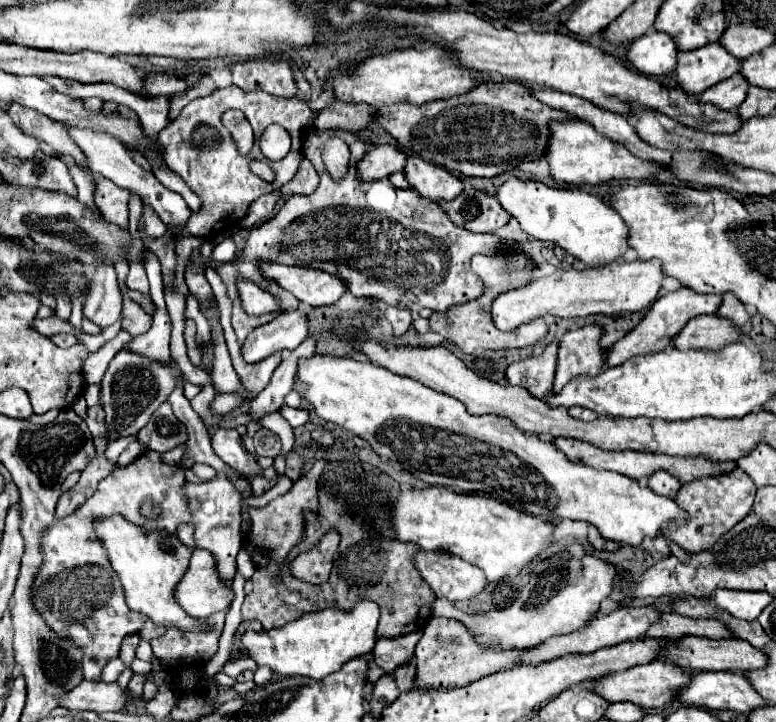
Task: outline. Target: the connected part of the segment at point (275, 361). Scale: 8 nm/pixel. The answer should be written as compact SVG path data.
M281 354L269 356L265 362L261 360L259 364L243 364L243 360L239 360L239 356L233 358L235 372L243 384L243 390L249 392L249 396L247 396L249 400L253 400L265 388L273 370L279 366L279 362L281 362Z

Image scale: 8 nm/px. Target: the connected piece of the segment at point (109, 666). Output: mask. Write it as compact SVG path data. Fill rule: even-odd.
M119 657L109 661L103 668L101 679L104 682L116 682L124 667Z

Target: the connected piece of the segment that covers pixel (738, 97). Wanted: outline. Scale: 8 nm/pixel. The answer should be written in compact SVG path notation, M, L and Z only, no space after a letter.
M735 74L715 86L711 86L709 90L705 90L701 96L699 96L699 102L703 104L713 104L721 110L727 110L727 112L737 112L739 104L745 100L745 94L747 94L747 80L743 80L743 76Z

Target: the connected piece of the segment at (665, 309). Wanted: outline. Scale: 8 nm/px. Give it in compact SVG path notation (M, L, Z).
M679 288L675 292L669 292L669 294L661 296L651 306L651 310L647 312L647 316L641 320L641 324L637 328L633 328L623 340L619 340L611 348L607 348L607 354L605 354L607 364L605 366L613 368L613 366L619 366L619 364L627 362L633 356L647 356L647 354L655 354L655 352L665 350L669 346L671 338L675 338L675 334L679 334L691 318L701 316L701 314L715 314L719 304L721 304L721 296L717 296L717 294L699 294L691 288Z

